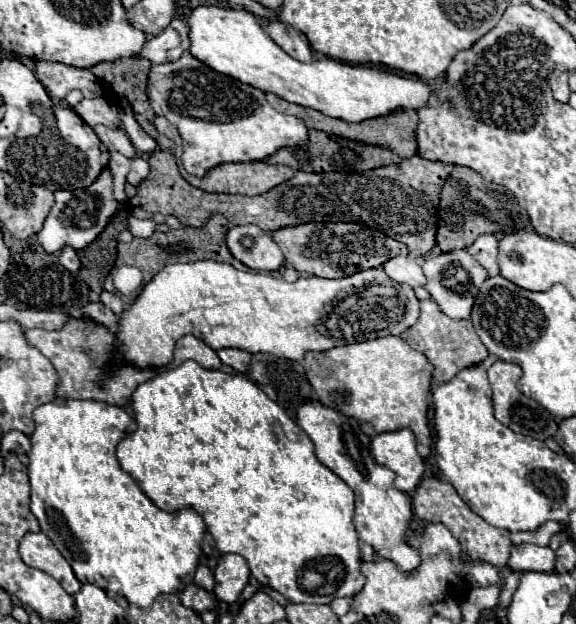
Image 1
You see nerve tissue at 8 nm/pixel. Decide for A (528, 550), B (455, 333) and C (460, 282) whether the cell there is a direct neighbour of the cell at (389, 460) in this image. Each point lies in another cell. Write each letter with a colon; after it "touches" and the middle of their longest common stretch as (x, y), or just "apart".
A: apart
B: apart
C: apart

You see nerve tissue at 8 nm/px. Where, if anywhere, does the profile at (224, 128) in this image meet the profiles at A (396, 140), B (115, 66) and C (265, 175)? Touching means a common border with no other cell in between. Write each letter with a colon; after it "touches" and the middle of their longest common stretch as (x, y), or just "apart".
A: touches (285, 112)
B: touches (147, 91)
C: touches (219, 164)

